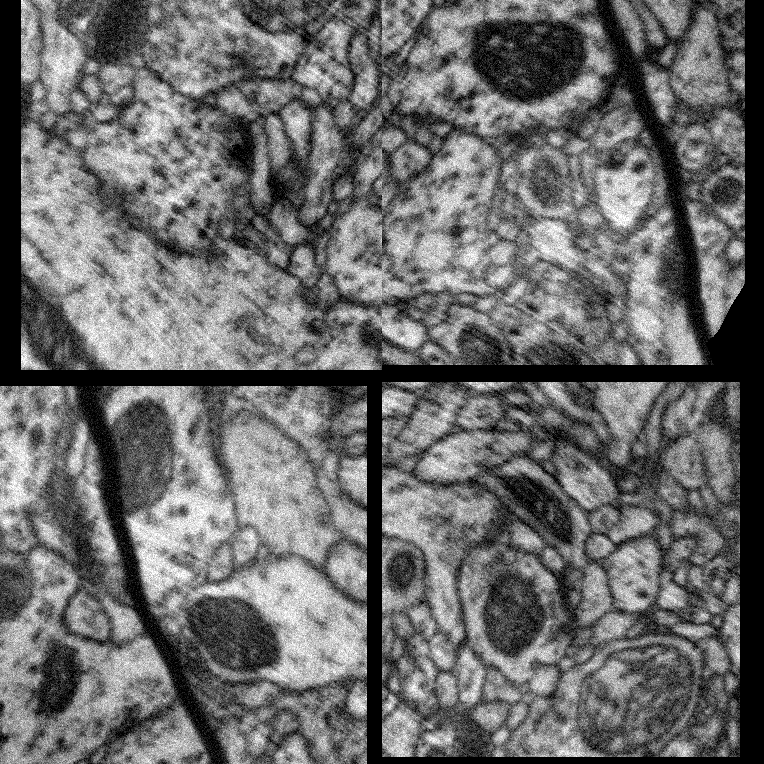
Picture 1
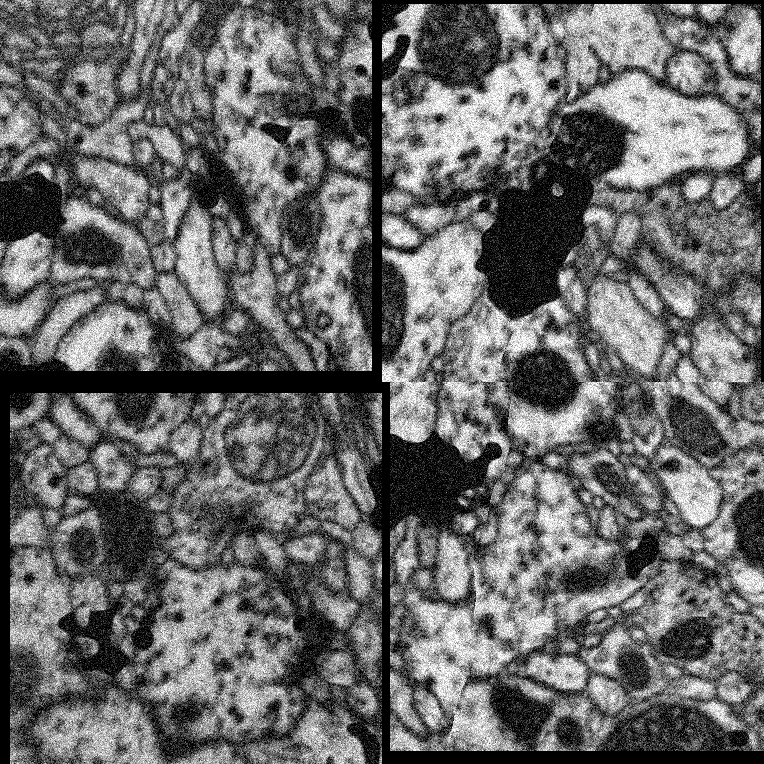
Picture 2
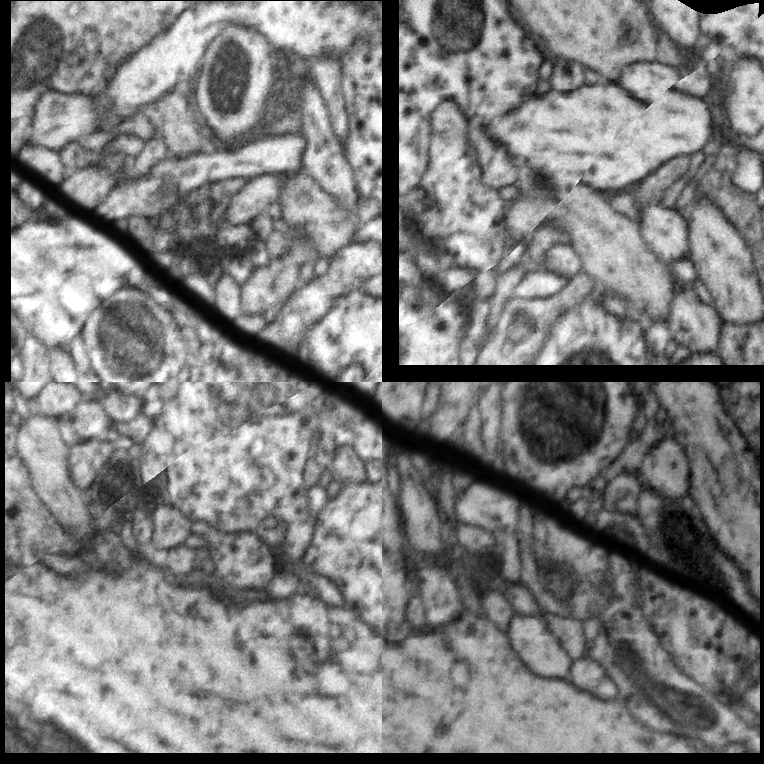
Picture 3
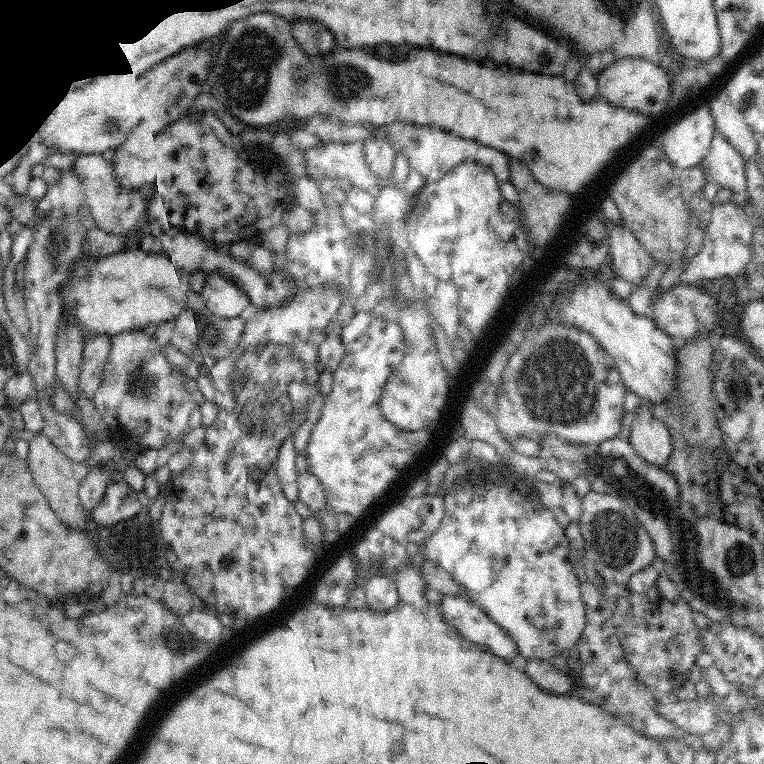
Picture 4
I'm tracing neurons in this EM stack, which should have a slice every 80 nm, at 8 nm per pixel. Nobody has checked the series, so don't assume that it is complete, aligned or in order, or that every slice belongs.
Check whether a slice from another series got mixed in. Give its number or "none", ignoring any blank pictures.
none

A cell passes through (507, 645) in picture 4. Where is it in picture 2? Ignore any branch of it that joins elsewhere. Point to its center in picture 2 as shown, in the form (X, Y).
(565, 672)

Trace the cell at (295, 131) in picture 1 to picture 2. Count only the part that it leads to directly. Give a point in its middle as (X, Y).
(310, 549)

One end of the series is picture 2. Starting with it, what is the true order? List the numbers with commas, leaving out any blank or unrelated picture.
2, 1, 3, 4

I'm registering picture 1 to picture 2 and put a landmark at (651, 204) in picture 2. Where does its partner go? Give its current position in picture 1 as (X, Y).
(308, 709)

